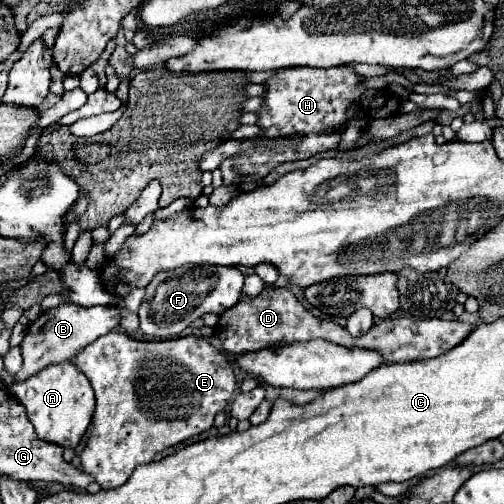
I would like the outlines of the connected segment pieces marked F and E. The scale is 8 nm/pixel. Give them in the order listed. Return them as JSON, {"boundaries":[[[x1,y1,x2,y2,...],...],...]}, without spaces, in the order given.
{"boundaries":[[[189,264,183,268,175,268,175,272,159,272,159,276,149,282,143,304,139,308,141,330,147,336,155,338,175,338,203,314,223,314,227,308,239,302,243,280,245,274,235,266]],[[113,330,87,344,87,348,83,348,83,352,73,356,69,362,89,378,95,390,97,408,93,414,87,446,81,454,81,466,85,472,95,476,101,488,117,488,125,484,139,464,149,464,163,450,209,430,213,426,215,414,227,408,237,388,229,358,221,350,213,348,205,338,193,334,177,340,141,342,129,338,125,332]]]}

